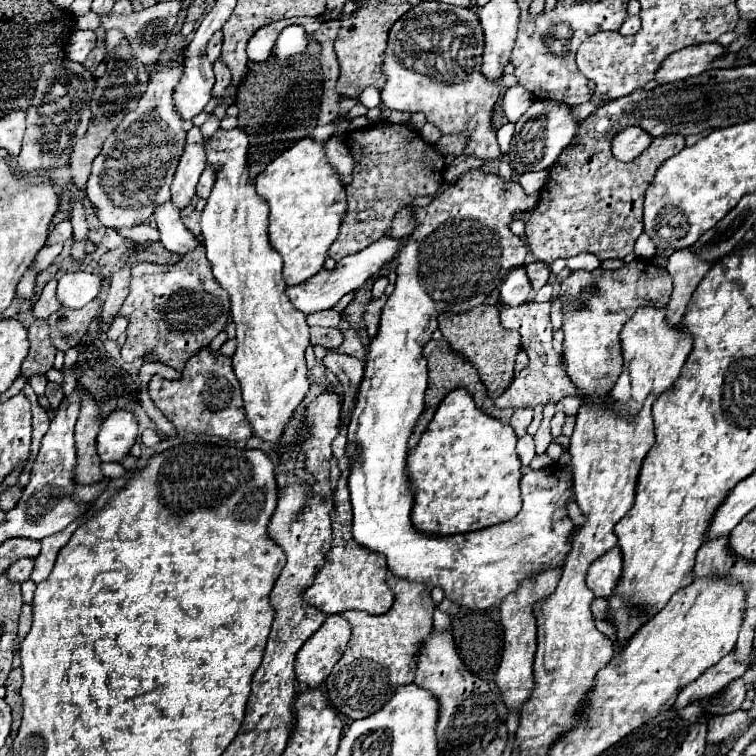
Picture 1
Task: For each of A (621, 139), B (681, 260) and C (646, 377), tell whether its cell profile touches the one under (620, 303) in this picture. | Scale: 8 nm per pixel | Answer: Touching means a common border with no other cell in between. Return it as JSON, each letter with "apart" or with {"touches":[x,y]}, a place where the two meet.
{"A":"apart","B":{"touches":[671,285]},"C":{"touches":[620,341]}}

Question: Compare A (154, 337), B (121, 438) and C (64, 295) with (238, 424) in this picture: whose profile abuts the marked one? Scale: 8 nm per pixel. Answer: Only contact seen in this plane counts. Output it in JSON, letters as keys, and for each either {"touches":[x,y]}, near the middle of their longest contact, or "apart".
{"A":{"touches":[192,355]},"B":"apart","C":"apart"}

